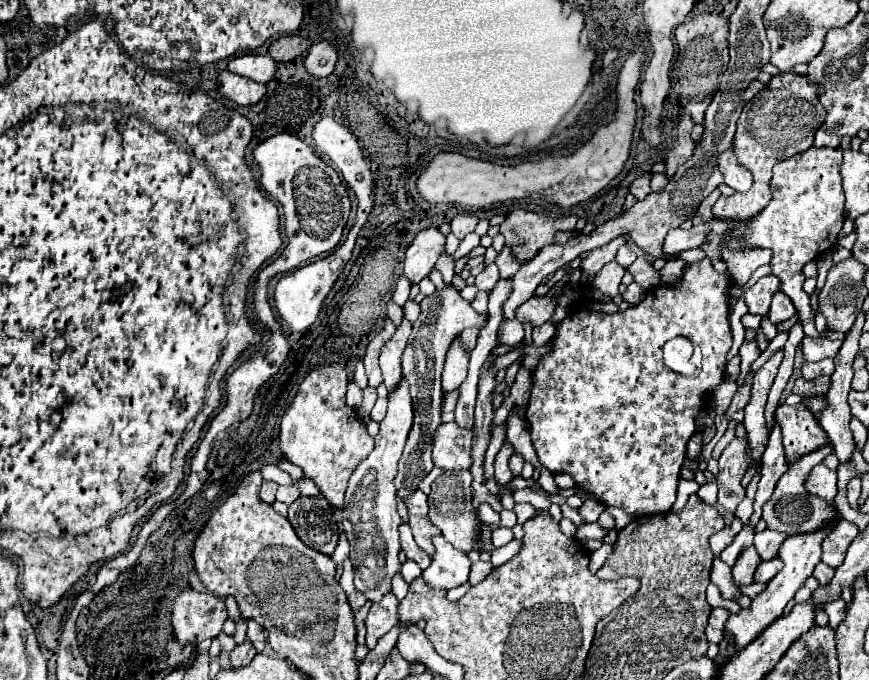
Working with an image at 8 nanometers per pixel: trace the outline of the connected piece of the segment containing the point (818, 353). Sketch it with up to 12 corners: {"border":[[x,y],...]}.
{"border":[[803,338],[807,362],[835,358],[841,340]]}

